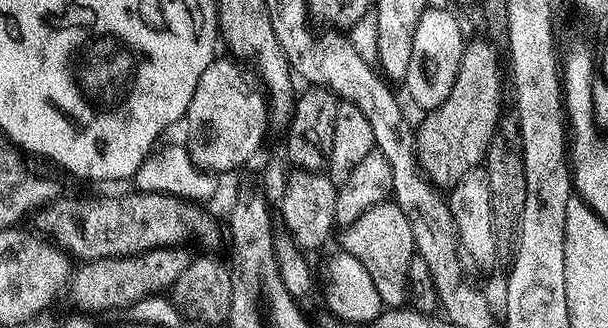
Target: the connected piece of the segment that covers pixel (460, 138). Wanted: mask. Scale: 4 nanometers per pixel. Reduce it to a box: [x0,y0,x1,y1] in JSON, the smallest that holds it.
[415,38,503,190]

